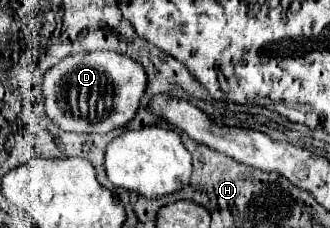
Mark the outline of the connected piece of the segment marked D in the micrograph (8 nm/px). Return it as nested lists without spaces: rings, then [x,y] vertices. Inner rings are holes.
[[[118,51],[76,53],[54,65],[44,77],[44,105],[48,117],[66,131],[108,133],[132,121],[146,93],[148,77],[140,61]]]

